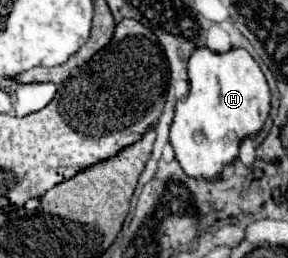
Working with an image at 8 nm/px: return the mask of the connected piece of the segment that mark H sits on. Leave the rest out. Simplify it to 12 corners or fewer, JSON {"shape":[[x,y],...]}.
{"shape":[[242,48],[196,50],[170,144],[216,180],[262,130],[272,94]]}

